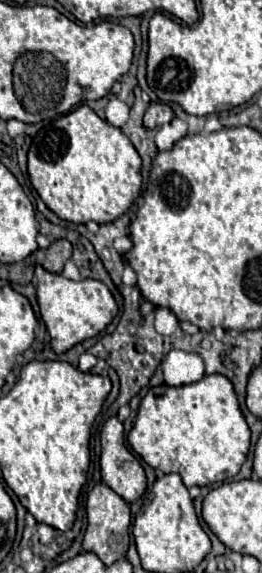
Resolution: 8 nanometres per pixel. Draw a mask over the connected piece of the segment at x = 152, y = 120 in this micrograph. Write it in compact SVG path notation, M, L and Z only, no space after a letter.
M151 104L145 112L145 118L143 118L143 124L145 128L159 128L167 122L173 120L173 110L169 104Z

